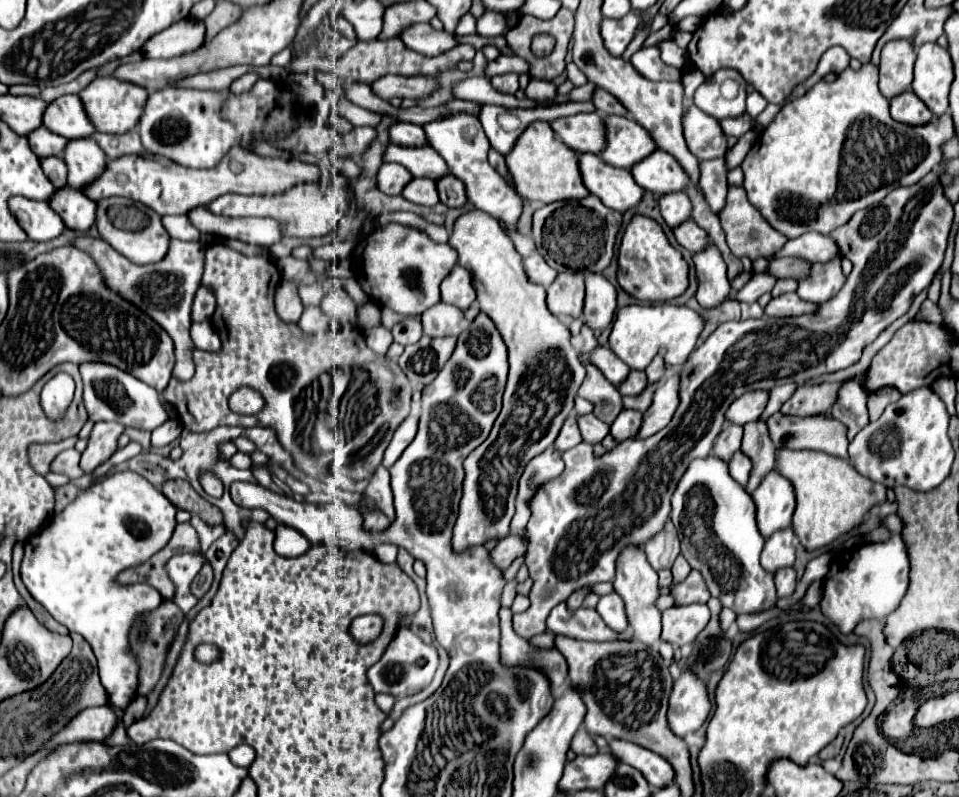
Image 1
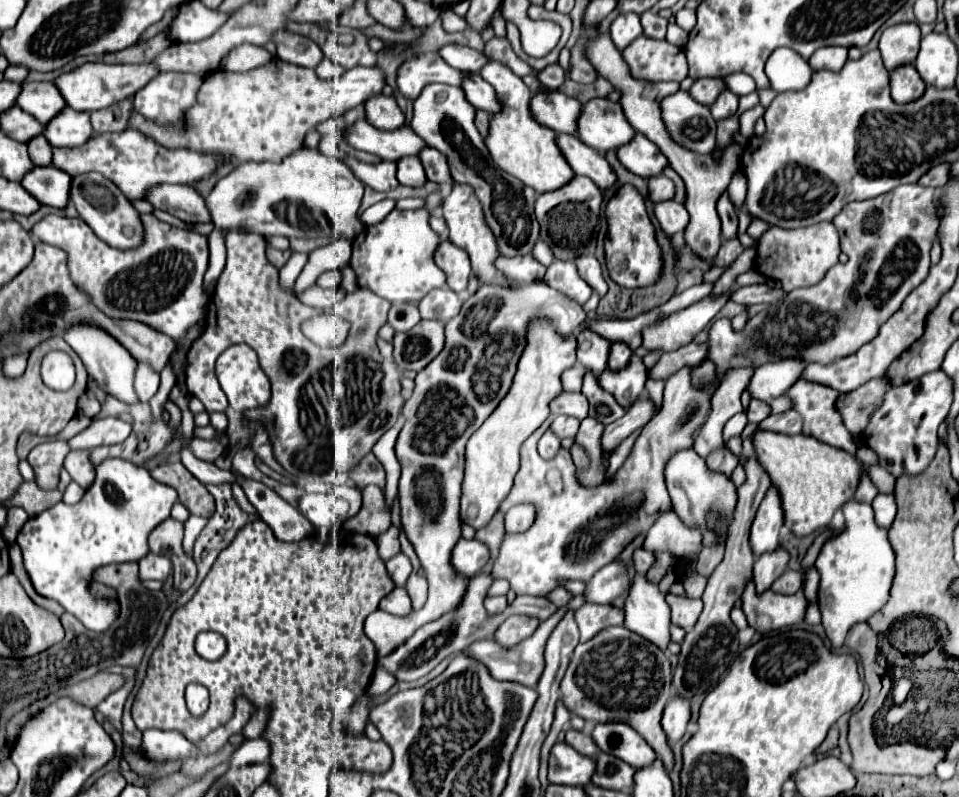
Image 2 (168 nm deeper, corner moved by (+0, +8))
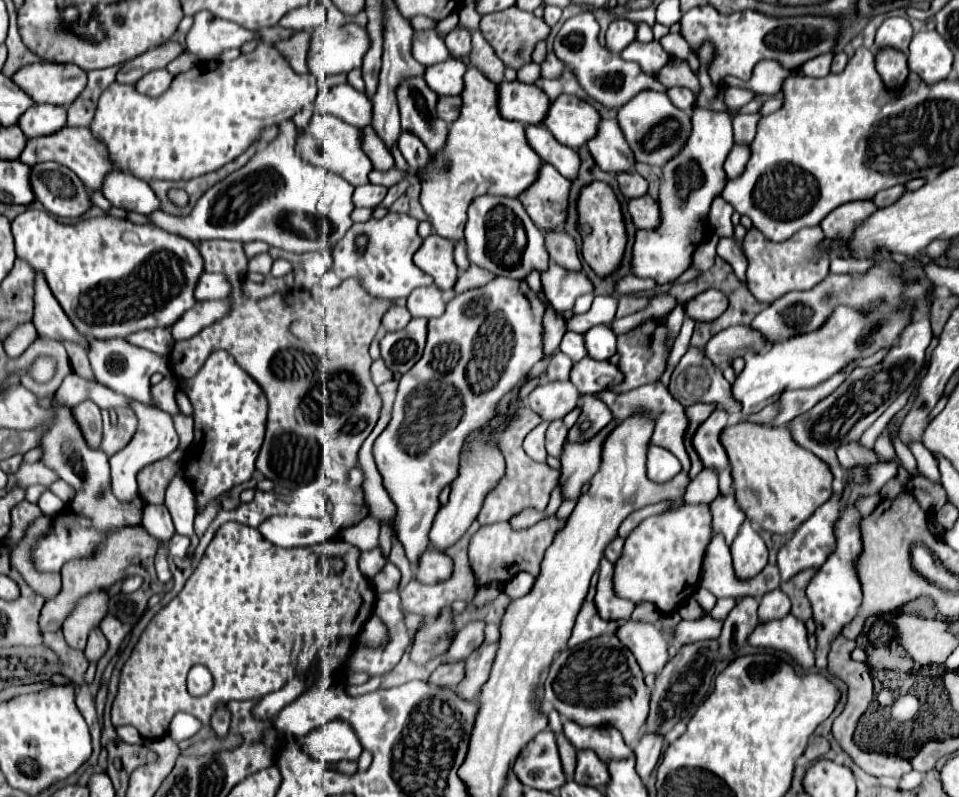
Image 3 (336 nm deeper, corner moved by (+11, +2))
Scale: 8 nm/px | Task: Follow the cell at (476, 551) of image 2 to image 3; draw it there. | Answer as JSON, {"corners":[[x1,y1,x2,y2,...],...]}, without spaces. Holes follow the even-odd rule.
{"corners":[[438,549,424,551,418,563,418,573,416,573,416,577,422,583,434,585,448,579,450,575,452,575,452,557,448,557,444,551,438,551]]}

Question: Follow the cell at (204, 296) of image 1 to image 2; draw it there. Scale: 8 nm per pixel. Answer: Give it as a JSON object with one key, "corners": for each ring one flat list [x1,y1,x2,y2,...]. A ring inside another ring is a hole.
{"corners":[[309,147,297,149,297,153,291,153,291,157,283,157,281,161,237,165,205,197,207,209,211,209,211,223,215,227,207,237,211,259,205,283,211,283,221,275,225,267,223,237,235,229,255,231,265,237,283,235,289,239,315,239,325,233,327,237,353,239,363,229,359,219,363,191,365,185,343,161]]}

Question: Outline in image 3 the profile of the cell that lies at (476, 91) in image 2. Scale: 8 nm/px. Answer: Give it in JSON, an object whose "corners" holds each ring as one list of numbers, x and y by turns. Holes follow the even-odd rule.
{"corners":[[448,59,444,63,426,67,426,83,438,95,460,95,464,89,466,65,460,59]]}

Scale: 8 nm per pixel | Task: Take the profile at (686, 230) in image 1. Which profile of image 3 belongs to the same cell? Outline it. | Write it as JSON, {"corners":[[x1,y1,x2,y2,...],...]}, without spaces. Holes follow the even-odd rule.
{"corners":[[650,195,632,199,628,203,628,211,638,229,658,229,660,227,660,205]]}

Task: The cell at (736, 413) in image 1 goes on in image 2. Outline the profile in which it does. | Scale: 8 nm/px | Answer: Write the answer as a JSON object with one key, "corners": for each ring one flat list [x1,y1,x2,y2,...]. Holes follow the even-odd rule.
{"corners":[[789,357,761,365,759,369,755,369,755,375,747,389,751,389,751,397,769,403,771,399,787,393,787,389,791,389,791,385,799,381,805,367,805,361]]}

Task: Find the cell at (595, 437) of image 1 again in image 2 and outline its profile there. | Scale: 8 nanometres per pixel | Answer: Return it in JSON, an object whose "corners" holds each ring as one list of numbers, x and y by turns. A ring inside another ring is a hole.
{"corners":[[561,391,559,397,555,397,549,405,551,413,559,415,571,415,571,417,577,417,577,419,585,419,587,417,587,409,589,409,589,403,587,403,587,397,583,397,583,393,567,393,567,391]]}

